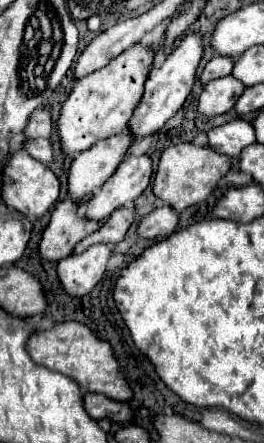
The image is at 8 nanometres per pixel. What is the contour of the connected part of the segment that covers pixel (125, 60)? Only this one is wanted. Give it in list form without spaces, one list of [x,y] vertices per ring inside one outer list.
[[[135,43],[133,47],[125,49],[117,59],[109,61],[109,65],[105,65],[103,69],[93,71],[75,83],[71,95],[63,103],[59,117],[61,147],[67,155],[77,155],[79,151],[89,149],[97,141],[117,135],[127,127],[137,103],[141,101],[143,85],[153,65],[153,59],[153,47]]]

